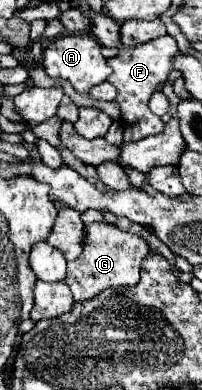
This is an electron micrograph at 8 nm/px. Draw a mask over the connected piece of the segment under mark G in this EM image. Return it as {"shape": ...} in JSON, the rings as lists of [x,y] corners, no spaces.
{"shape":[[[107,223],[87,225],[85,235],[87,235],[87,241],[85,241],[85,249],[81,257],[67,265],[65,281],[75,301],[91,299],[109,287],[131,287],[139,283],[141,261],[145,259],[145,255],[151,253],[149,245],[141,237],[133,233],[123,233],[115,225],[107,225]]]}

